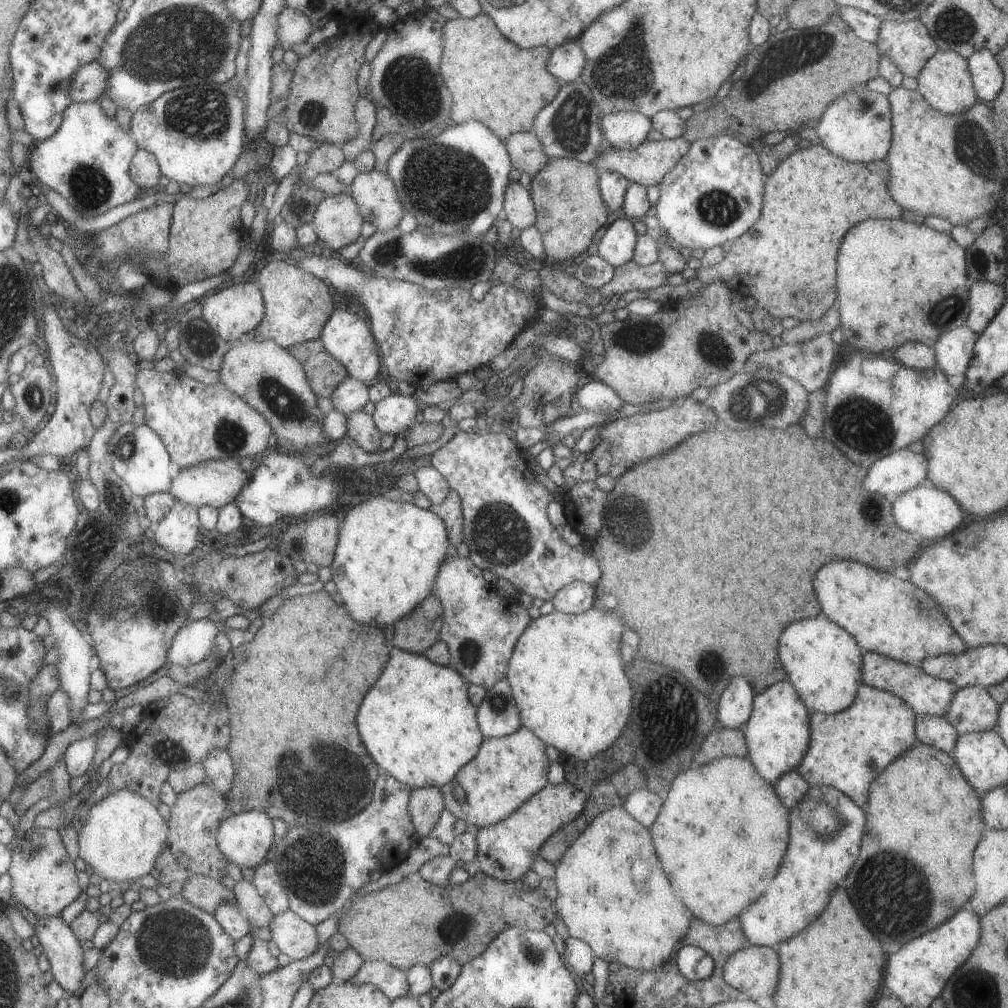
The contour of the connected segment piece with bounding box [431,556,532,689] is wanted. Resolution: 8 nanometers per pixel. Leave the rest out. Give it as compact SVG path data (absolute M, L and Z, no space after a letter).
M448 556L438 566L432 592L442 606L442 627L438 640L443 641L450 652L449 667L455 669L469 685L481 685L488 689L501 680L508 669L513 647L525 627L532 621L528 610L510 597L502 597L494 585L489 584L469 558Z

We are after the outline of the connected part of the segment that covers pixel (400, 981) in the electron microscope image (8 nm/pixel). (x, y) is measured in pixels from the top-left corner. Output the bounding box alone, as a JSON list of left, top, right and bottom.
[347,961,408,1001]

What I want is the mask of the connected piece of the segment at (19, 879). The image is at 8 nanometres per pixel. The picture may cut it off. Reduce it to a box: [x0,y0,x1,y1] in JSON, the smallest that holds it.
[7,827,82,917]

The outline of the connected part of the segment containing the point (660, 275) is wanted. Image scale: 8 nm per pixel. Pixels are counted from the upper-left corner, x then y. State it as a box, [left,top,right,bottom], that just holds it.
[598,259,670,302]

